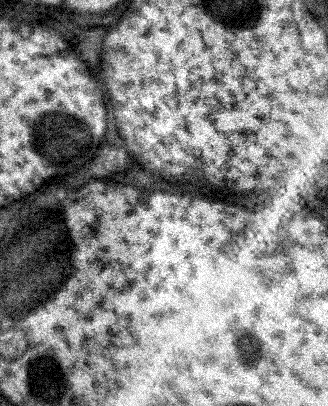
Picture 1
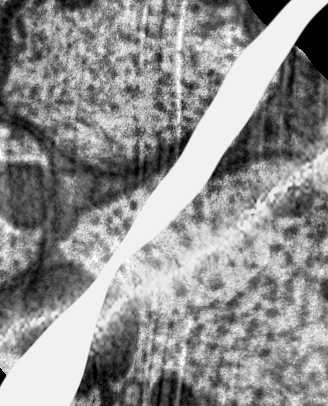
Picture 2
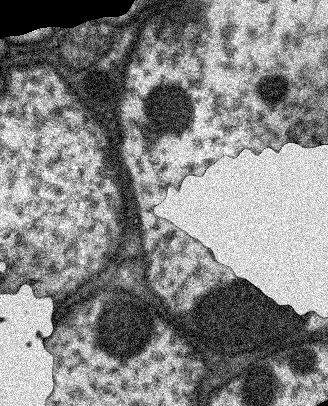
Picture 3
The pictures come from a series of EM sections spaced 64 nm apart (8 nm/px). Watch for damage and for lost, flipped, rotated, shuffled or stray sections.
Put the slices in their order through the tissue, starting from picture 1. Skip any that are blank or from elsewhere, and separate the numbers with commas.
1, 2, 3

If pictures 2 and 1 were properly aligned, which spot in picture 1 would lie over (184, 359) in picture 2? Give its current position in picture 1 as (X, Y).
(77, 349)

